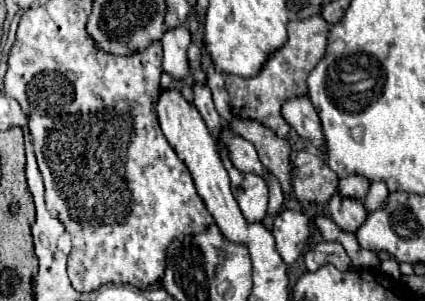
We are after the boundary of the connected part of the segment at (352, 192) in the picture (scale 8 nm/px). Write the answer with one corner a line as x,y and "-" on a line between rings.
350,174
342,178
338,184
338,192
342,196
352,196
352,198
364,198
368,194
368,188
370,188
368,178
360,178
360,174

